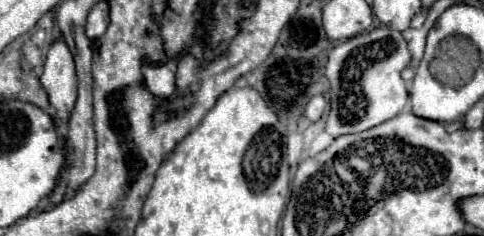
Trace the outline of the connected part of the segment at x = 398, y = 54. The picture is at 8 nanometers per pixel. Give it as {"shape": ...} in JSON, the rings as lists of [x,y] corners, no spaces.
{"shape":[[[375,28],[337,44],[329,52],[325,76],[331,84],[331,110],[327,132],[331,136],[369,130],[407,108],[407,88],[401,78],[403,68],[411,66],[411,54],[399,30]]]}

